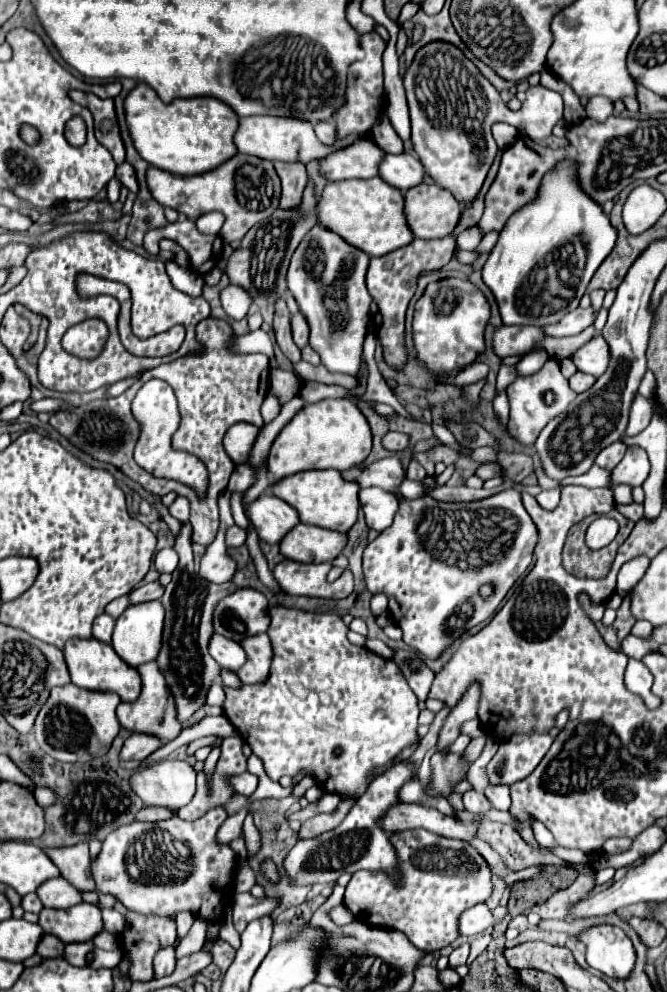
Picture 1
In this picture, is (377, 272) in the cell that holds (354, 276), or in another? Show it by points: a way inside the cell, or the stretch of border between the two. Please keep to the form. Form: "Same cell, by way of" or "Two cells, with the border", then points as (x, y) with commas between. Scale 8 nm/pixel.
Two cells, with the border (371, 257), (367, 269), (367, 274), (365, 277), (367, 289), (371, 296), (371, 318)

